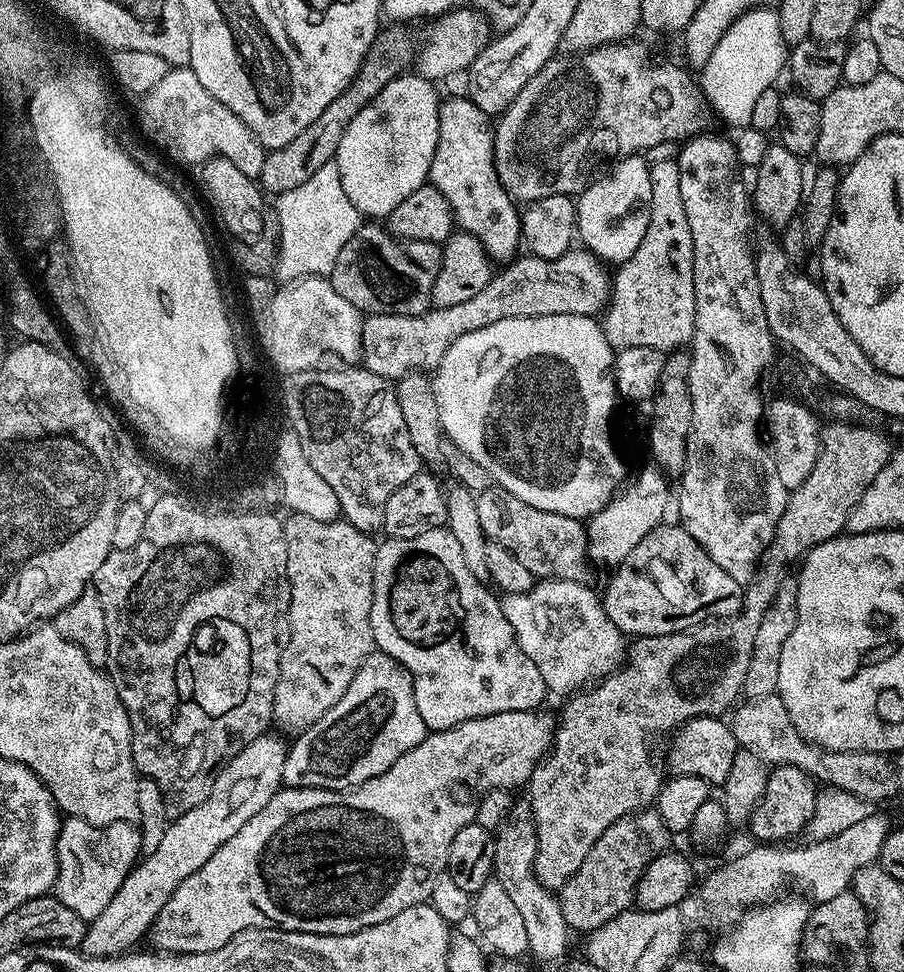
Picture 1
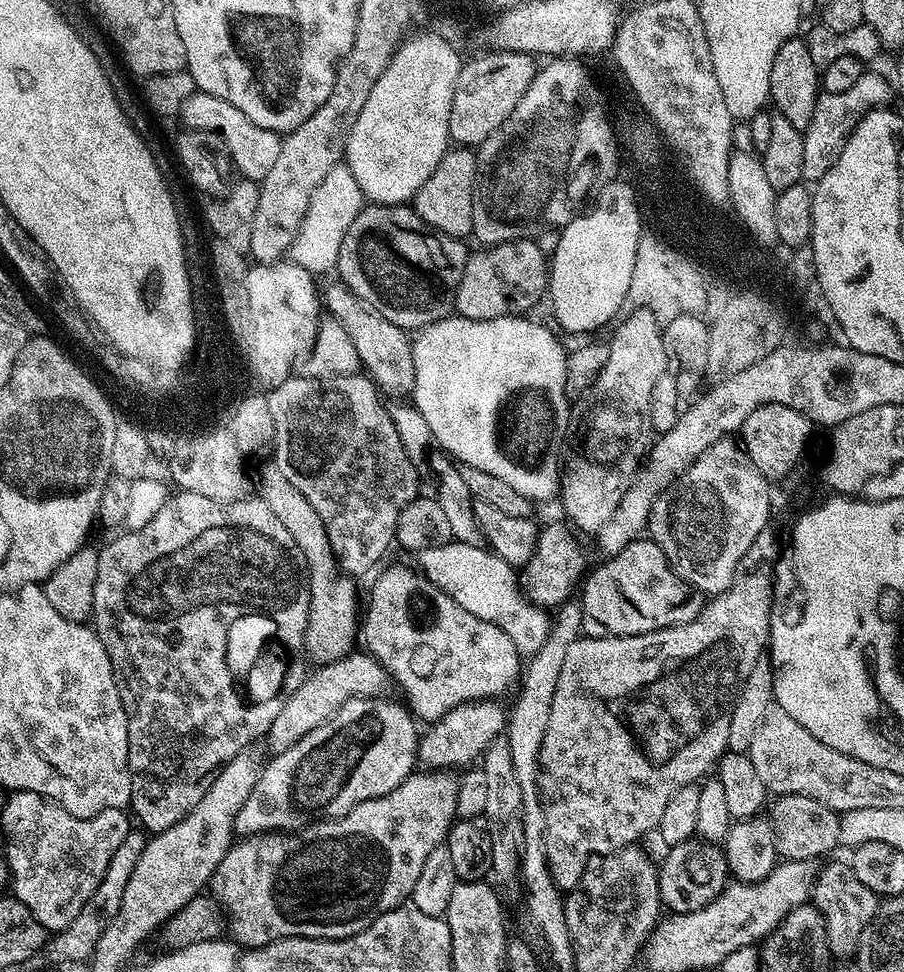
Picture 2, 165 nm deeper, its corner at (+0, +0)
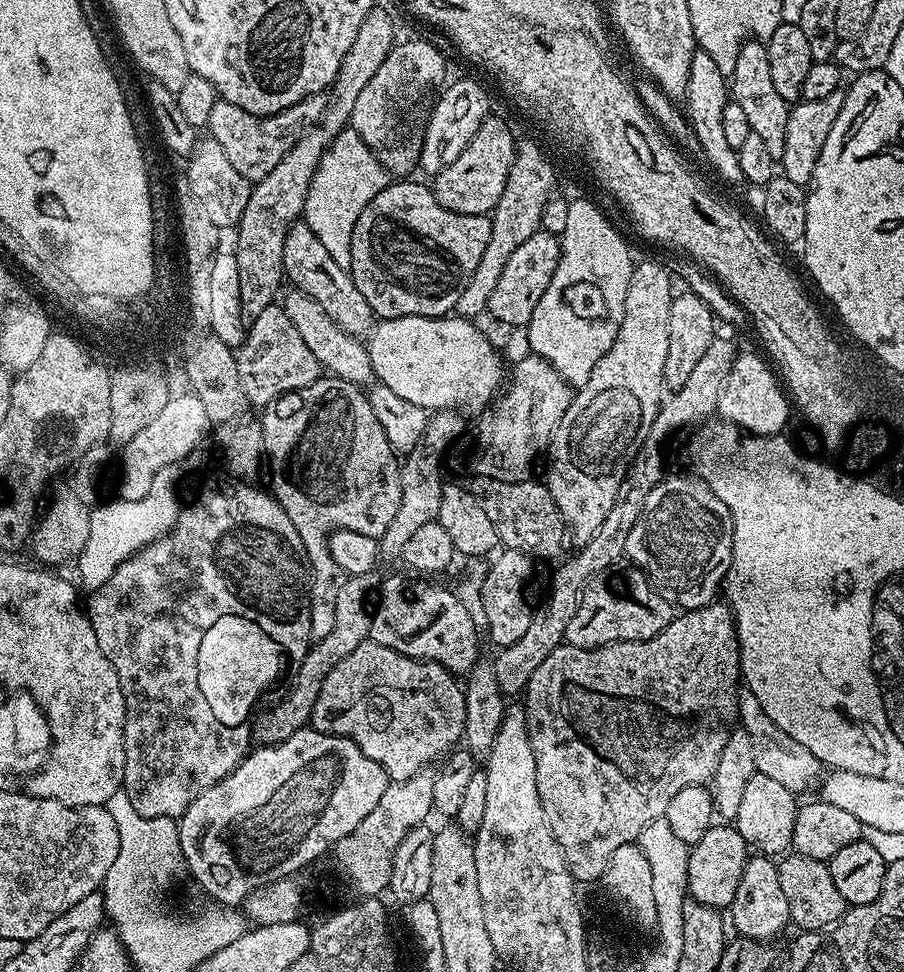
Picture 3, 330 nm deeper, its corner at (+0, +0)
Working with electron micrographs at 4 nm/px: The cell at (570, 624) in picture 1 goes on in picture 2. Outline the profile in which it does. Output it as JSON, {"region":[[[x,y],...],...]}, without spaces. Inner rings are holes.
{"region":[[[453,539],[450,544],[415,553],[414,560],[415,567],[435,591],[445,592],[464,610],[470,610],[474,618],[482,618],[482,622],[490,622],[510,634],[510,642],[514,642],[521,657],[532,657],[546,642],[552,630],[549,613],[528,599],[517,569],[487,547]]]}

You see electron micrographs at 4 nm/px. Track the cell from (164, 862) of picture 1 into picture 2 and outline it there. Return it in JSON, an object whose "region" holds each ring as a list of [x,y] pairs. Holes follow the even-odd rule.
{"region":[[[353,651],[331,664],[317,667],[313,676],[312,673],[305,675],[302,686],[298,686],[298,690],[294,690],[294,694],[284,700],[282,710],[278,710],[278,718],[274,718],[270,726],[266,743],[272,747],[273,753],[290,750],[290,746],[310,734],[310,730],[318,730],[318,726],[325,724],[347,700],[352,700],[355,696],[380,698],[387,693],[384,691],[387,690],[388,684],[390,686],[388,671],[372,655],[359,651]]]}

